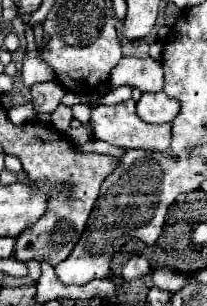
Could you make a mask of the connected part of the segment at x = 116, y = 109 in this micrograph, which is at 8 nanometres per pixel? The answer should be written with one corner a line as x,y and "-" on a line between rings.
126,100
114,106
96,106
92,108
92,132
98,140
106,140
114,146
122,146
122,148
144,148
144,150
152,150
152,152
160,152
166,156
172,156
172,148
170,148
170,138
172,138
172,126
170,124
148,124
144,120
140,120
140,116
136,114
136,104
134,100

